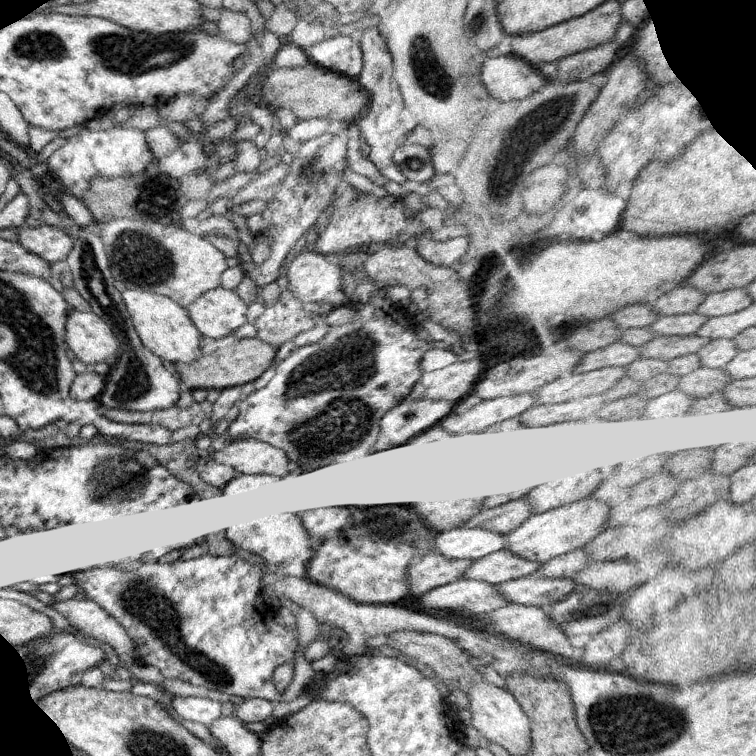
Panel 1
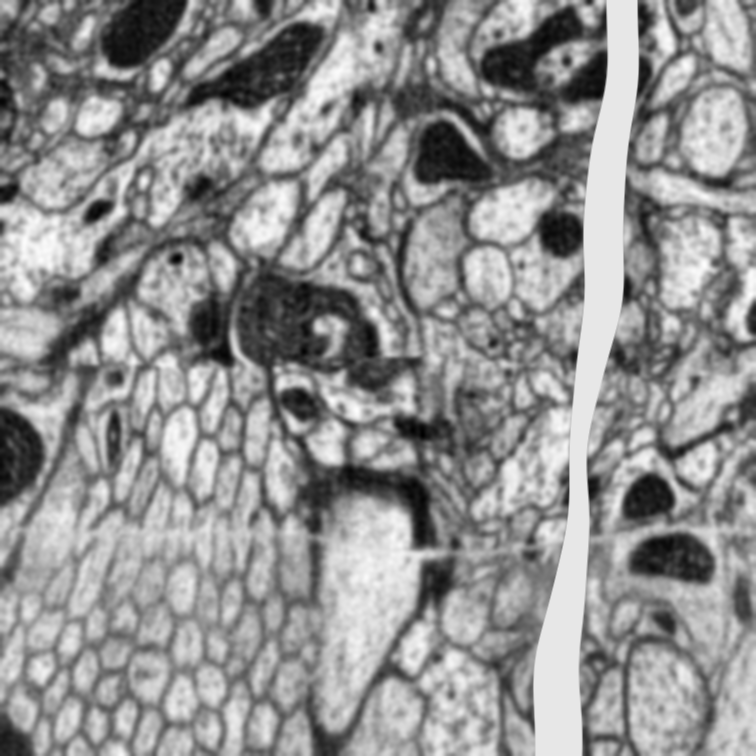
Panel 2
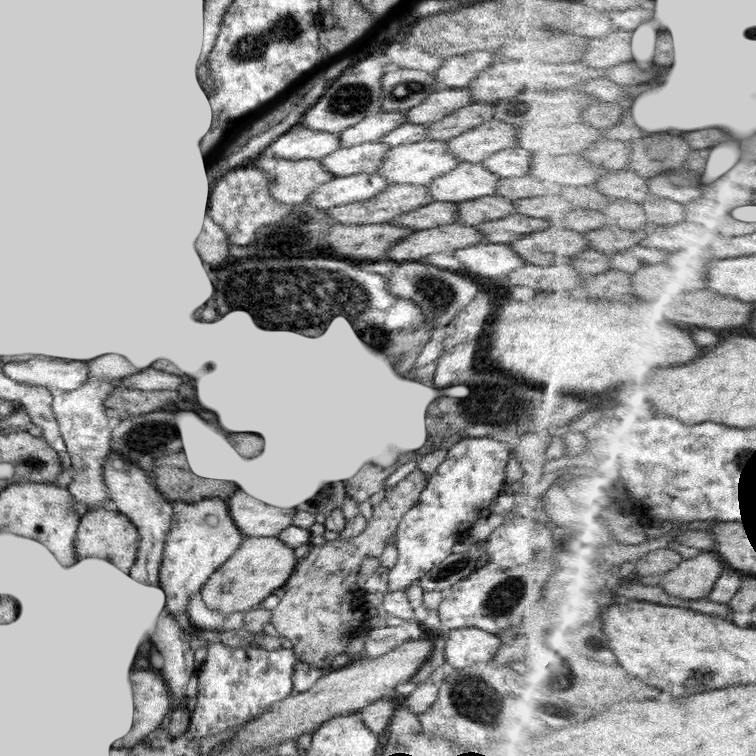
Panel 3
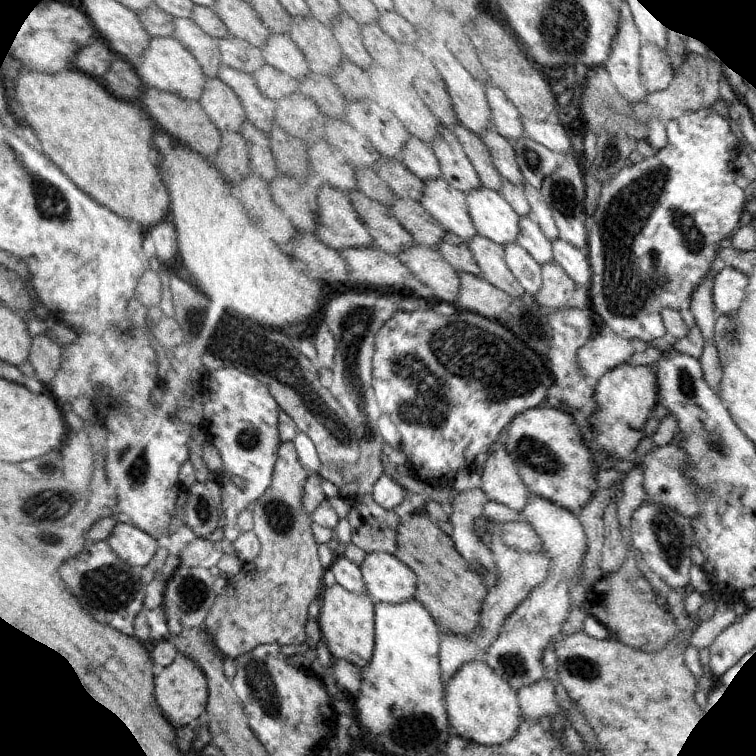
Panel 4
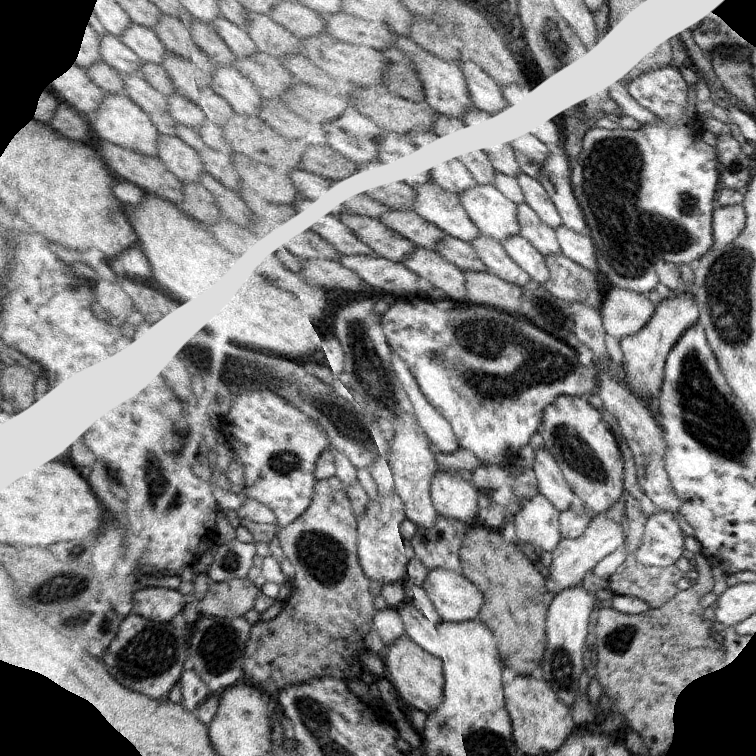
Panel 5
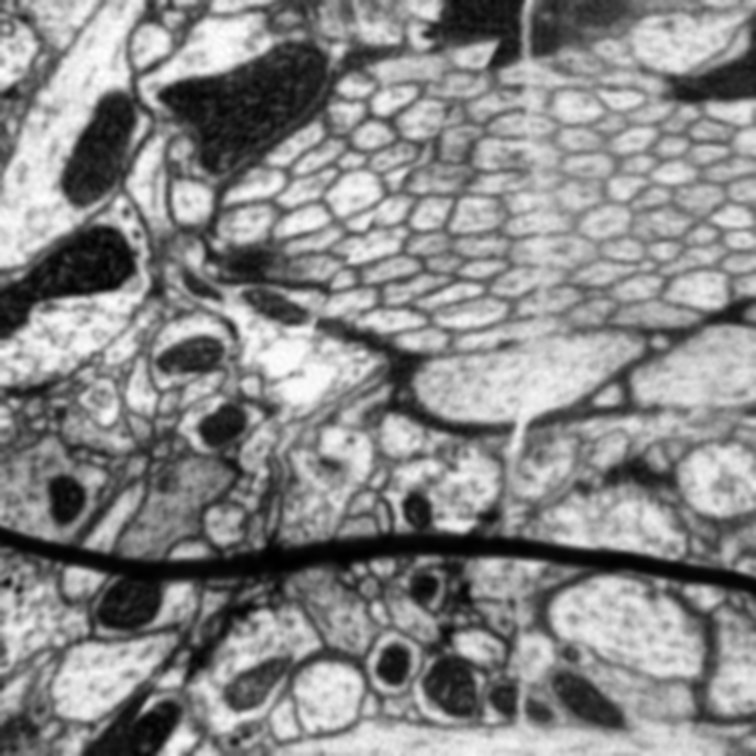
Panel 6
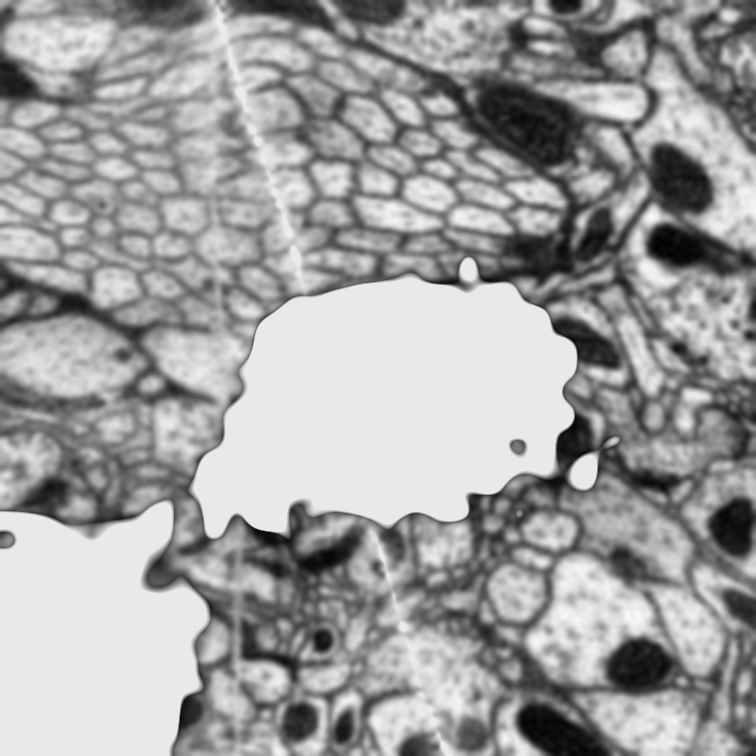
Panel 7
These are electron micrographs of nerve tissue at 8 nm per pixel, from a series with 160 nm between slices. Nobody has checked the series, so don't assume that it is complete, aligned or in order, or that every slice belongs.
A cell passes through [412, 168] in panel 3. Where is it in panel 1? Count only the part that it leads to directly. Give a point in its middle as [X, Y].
[543, 536]

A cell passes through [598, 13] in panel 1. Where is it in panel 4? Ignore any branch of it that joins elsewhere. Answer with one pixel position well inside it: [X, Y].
[7, 339]

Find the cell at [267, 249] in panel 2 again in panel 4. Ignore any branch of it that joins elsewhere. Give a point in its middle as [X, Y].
[548, 445]

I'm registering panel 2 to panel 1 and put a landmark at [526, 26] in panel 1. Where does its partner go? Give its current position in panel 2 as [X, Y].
[641, 672]

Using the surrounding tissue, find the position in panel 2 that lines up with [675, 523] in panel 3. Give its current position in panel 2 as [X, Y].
[509, 692]

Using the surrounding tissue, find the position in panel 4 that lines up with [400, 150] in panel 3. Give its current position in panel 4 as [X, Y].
[496, 194]

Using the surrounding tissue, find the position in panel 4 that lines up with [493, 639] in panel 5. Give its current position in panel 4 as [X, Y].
[439, 632]

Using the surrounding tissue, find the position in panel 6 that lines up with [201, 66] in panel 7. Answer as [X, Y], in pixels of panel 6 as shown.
[537, 96]

